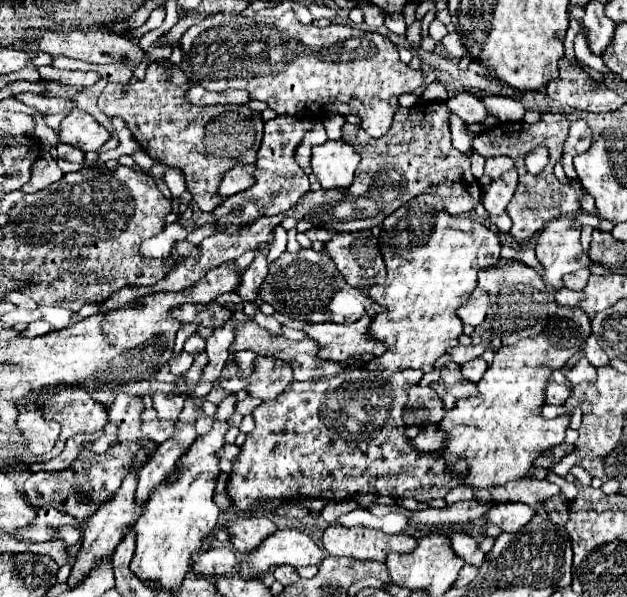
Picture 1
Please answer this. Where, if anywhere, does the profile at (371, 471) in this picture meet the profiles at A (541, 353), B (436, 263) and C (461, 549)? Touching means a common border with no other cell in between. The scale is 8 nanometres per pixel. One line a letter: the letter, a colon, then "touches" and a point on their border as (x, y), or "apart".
A: touches (445, 459)
B: touches (398, 370)
C: apart

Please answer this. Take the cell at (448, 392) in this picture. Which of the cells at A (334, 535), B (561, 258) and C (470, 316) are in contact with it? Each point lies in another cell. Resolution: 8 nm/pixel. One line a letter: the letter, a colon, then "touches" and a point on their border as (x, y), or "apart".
A: apart
B: apart
C: apart

